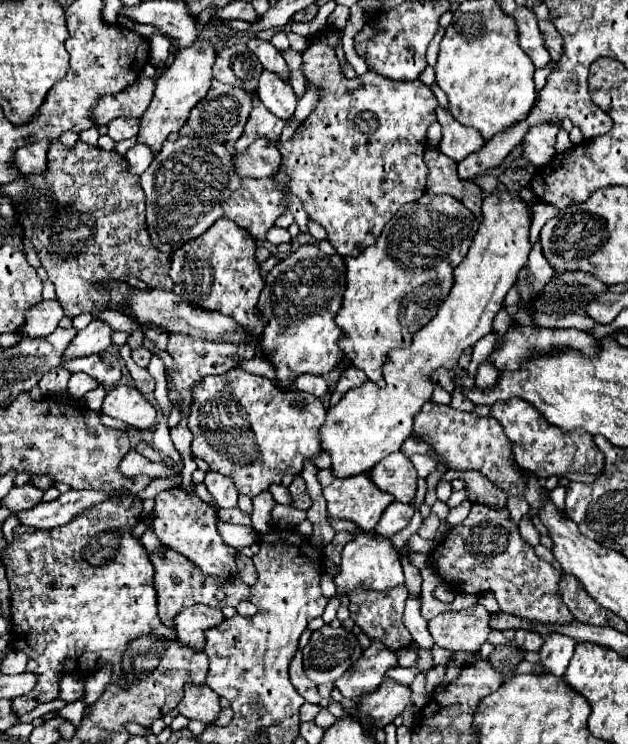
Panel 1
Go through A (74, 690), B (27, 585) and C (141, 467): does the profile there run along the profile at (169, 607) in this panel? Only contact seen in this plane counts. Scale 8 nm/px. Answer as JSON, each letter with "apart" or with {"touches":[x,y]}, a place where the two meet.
{"A":"apart","B":{"touches":[156,592]},"C":"apart"}

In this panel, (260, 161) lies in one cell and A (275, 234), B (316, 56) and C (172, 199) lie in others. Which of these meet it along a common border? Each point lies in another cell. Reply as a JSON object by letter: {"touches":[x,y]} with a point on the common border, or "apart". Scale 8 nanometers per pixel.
{"A":"apart","B":{"touches":[279,154]},"C":{"touches":[233,165]}}

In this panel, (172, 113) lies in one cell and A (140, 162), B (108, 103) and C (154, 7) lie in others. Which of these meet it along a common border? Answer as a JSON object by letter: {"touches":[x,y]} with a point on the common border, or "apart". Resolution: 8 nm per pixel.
{"A":{"touches":[146,147]},"B":{"touches":[151,99]},"C":{"touches":[188,47]}}

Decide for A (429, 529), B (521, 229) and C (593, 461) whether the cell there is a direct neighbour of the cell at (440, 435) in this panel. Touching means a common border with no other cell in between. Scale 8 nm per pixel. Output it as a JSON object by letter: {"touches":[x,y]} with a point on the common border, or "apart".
{"A":"apart","B":{"touches":[416,414]},"C":{"touches":[505,435]}}

